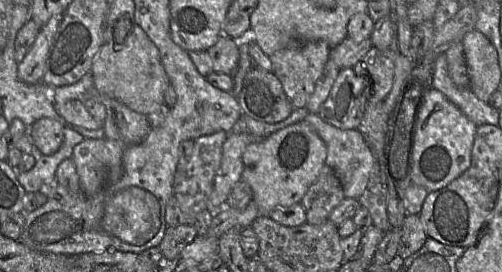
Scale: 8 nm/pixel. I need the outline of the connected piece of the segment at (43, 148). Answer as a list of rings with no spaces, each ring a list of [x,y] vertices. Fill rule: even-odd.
[[[44,117],[29,127],[28,135],[37,153],[53,155],[63,142],[64,125],[54,119]]]

